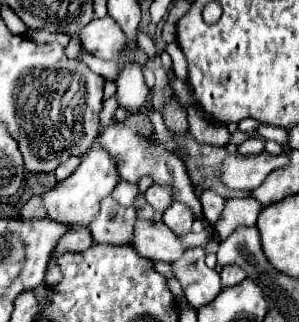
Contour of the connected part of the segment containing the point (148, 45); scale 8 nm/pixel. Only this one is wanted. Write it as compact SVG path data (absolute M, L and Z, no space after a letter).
M141 31L138 32L138 46L144 49L150 59L154 59L158 55L153 38Z

